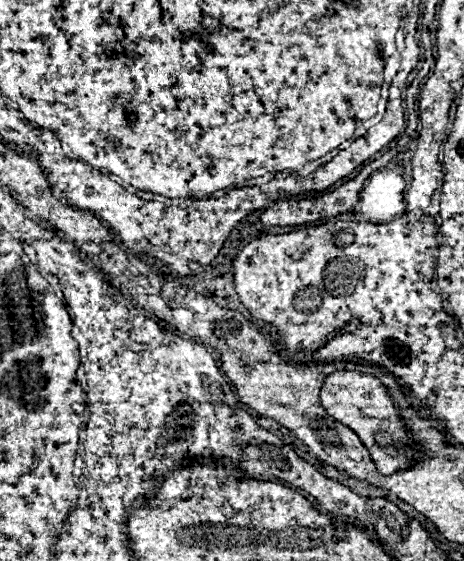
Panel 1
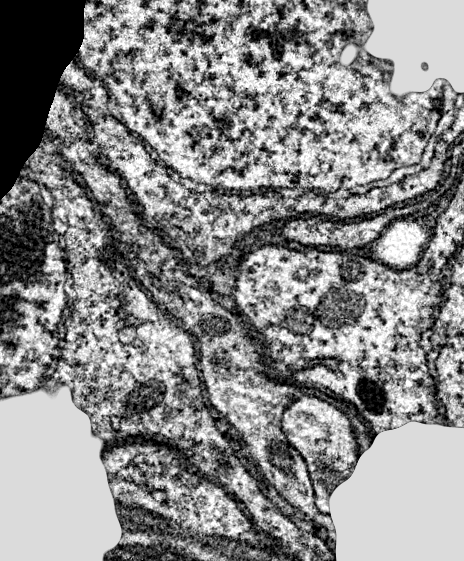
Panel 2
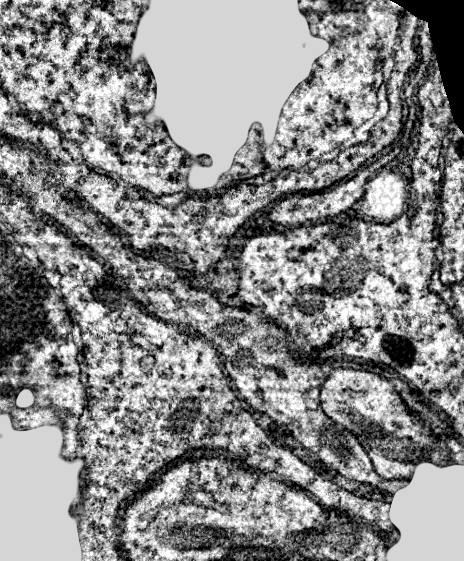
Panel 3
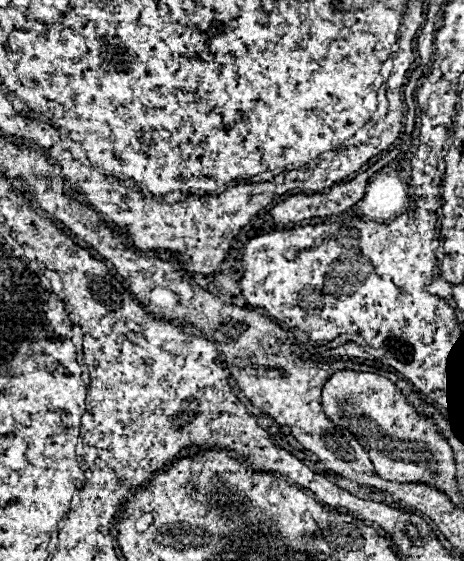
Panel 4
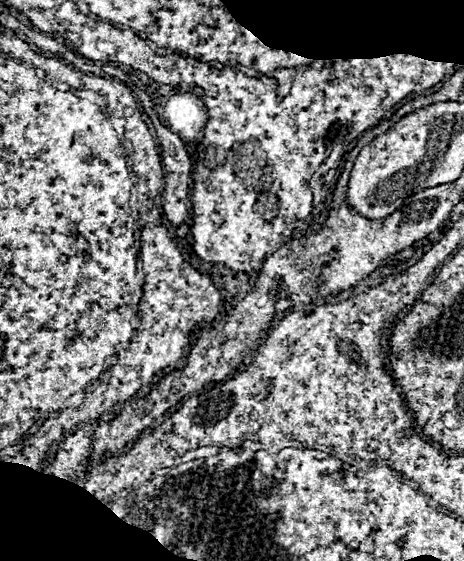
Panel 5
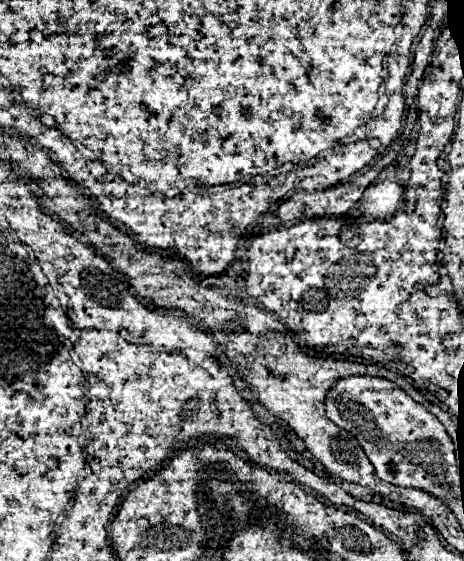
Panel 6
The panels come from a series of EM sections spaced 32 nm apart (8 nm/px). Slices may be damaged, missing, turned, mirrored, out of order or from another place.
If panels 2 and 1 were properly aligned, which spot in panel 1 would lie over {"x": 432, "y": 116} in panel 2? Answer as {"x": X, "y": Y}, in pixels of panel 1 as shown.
{"x": 376, "y": 66}

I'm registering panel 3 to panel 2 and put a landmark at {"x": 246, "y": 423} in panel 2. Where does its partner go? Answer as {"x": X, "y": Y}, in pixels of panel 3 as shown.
{"x": 286, "y": 413}

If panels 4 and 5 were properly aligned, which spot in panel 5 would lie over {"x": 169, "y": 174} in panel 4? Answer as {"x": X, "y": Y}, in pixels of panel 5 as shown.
{"x": 114, "y": 319}

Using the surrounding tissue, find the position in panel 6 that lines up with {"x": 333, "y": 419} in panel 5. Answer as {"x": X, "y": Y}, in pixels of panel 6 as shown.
{"x": 118, "y": 409}

